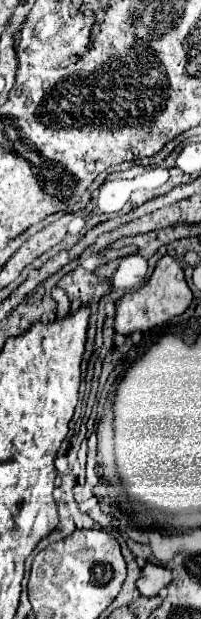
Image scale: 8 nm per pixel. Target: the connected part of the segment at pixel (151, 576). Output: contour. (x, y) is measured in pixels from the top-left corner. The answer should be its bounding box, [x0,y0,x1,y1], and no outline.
[137,563,171,597]

